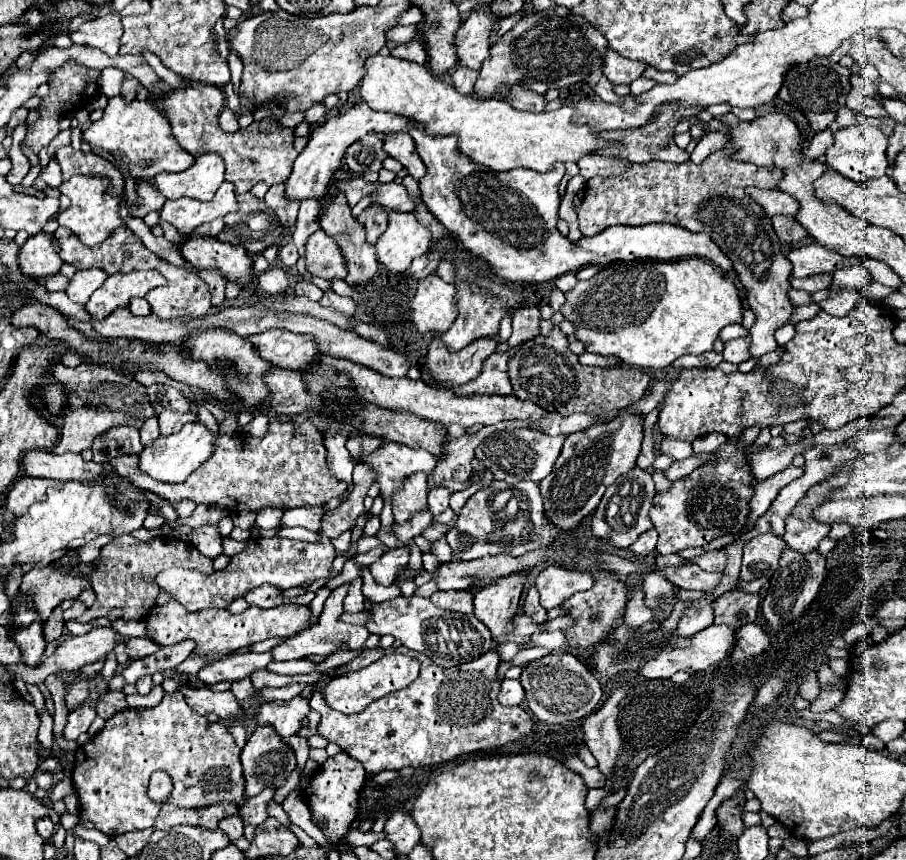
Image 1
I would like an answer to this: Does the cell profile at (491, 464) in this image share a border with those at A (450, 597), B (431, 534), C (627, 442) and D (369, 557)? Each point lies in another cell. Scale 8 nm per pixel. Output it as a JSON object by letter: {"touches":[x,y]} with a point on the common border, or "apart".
{"A":"apart","B":"apart","C":{"touches":[555,461]},"D":"apart"}

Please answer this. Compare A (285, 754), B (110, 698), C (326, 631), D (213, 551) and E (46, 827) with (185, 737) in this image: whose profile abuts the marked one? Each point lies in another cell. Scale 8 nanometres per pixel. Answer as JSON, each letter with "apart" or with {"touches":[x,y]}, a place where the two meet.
{"A":{"touches":[243,772]},"B":{"touches":[116,713]},"C":"apart","D":"apart","E":"apart"}

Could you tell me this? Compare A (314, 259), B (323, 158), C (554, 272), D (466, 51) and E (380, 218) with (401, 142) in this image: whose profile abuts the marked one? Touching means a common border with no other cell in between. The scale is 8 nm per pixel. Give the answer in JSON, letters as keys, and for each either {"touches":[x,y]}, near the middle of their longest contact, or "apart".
{"A":"apart","B":{"touches":[395,133]},"C":{"touches":[418,155]},"D":"apart","E":"apart"}

